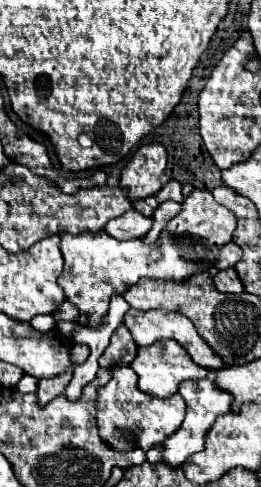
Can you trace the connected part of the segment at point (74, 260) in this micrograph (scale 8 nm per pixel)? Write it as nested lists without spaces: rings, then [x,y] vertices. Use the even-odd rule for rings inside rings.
[[[195,189],[185,197],[181,211],[169,221],[169,225],[161,233],[161,239],[157,239],[157,243],[153,245],[145,245],[143,239],[117,241],[105,235],[105,231],[99,231],[97,235],[61,233],[61,253],[65,267],[57,283],[65,291],[67,299],[89,317],[89,327],[97,327],[105,317],[111,295],[117,291],[125,293],[125,289],[129,289],[141,277],[181,281],[197,271],[213,269],[213,259],[217,257],[219,247],[231,241],[235,227],[237,217],[233,211],[219,205],[213,199],[211,191]]]

